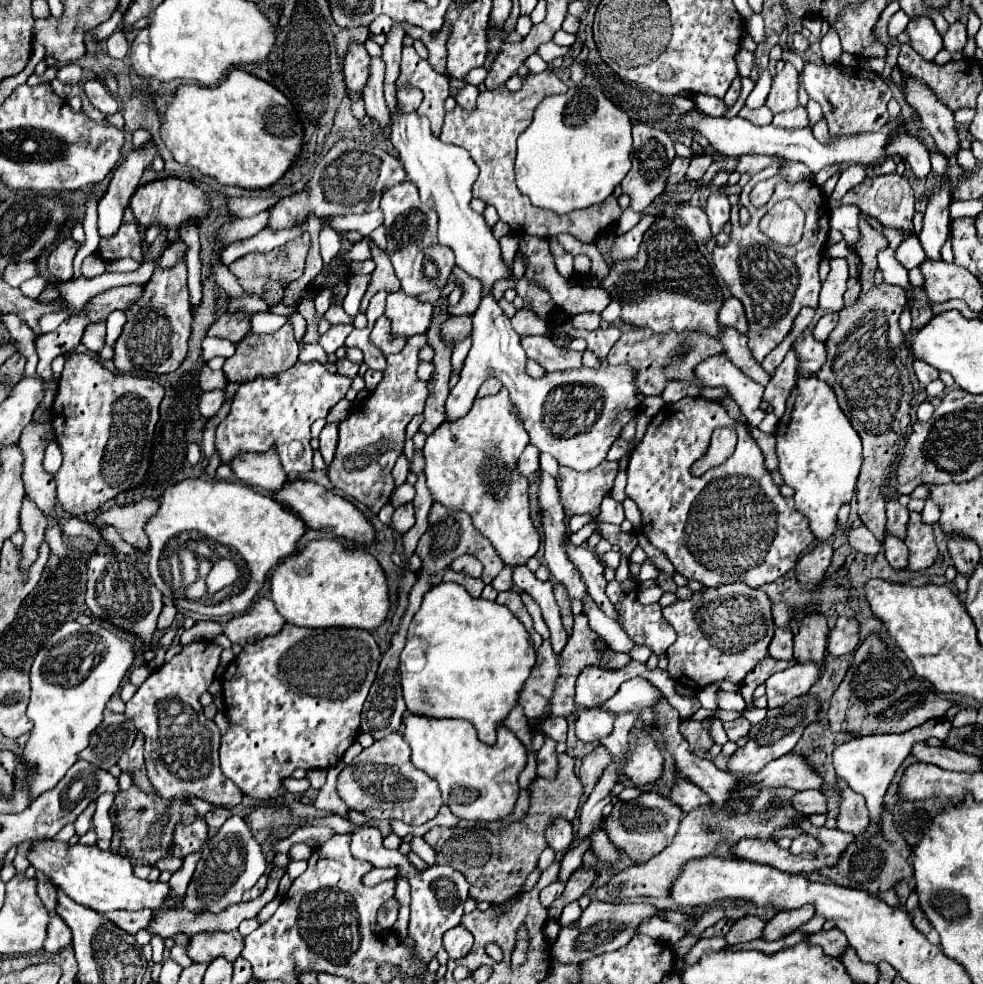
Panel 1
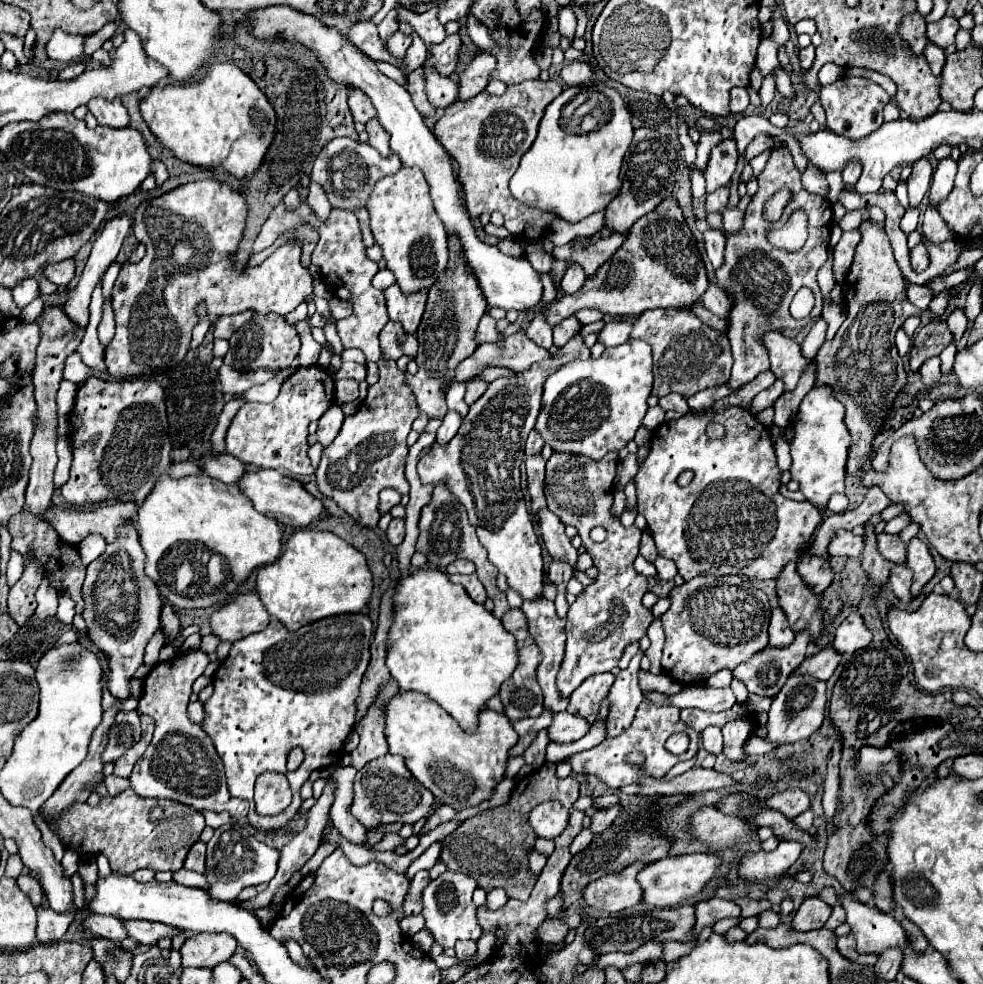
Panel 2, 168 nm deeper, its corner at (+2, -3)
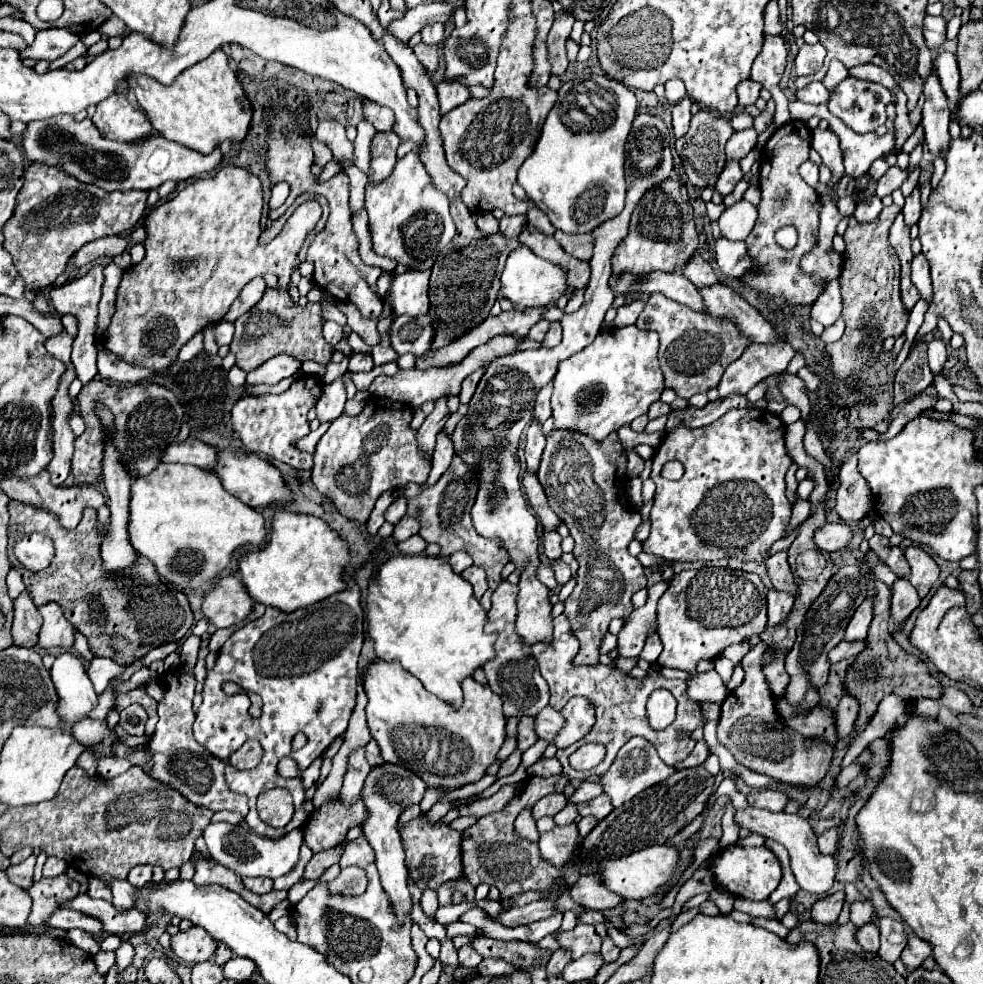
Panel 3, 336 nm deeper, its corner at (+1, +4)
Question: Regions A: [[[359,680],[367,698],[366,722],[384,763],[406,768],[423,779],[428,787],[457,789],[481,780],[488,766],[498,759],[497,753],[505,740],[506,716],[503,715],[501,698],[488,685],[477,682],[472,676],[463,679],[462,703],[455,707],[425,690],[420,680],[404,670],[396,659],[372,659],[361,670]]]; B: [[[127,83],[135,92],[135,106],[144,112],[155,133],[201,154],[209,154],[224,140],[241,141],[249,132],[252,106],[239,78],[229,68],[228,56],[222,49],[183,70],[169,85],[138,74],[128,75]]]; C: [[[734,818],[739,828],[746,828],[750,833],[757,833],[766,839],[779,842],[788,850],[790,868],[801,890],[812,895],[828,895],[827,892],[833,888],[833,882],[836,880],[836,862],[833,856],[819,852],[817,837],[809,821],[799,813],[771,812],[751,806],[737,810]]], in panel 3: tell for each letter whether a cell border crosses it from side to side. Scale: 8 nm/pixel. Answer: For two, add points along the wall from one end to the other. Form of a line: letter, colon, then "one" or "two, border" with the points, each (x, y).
A: one
B: one
C: one

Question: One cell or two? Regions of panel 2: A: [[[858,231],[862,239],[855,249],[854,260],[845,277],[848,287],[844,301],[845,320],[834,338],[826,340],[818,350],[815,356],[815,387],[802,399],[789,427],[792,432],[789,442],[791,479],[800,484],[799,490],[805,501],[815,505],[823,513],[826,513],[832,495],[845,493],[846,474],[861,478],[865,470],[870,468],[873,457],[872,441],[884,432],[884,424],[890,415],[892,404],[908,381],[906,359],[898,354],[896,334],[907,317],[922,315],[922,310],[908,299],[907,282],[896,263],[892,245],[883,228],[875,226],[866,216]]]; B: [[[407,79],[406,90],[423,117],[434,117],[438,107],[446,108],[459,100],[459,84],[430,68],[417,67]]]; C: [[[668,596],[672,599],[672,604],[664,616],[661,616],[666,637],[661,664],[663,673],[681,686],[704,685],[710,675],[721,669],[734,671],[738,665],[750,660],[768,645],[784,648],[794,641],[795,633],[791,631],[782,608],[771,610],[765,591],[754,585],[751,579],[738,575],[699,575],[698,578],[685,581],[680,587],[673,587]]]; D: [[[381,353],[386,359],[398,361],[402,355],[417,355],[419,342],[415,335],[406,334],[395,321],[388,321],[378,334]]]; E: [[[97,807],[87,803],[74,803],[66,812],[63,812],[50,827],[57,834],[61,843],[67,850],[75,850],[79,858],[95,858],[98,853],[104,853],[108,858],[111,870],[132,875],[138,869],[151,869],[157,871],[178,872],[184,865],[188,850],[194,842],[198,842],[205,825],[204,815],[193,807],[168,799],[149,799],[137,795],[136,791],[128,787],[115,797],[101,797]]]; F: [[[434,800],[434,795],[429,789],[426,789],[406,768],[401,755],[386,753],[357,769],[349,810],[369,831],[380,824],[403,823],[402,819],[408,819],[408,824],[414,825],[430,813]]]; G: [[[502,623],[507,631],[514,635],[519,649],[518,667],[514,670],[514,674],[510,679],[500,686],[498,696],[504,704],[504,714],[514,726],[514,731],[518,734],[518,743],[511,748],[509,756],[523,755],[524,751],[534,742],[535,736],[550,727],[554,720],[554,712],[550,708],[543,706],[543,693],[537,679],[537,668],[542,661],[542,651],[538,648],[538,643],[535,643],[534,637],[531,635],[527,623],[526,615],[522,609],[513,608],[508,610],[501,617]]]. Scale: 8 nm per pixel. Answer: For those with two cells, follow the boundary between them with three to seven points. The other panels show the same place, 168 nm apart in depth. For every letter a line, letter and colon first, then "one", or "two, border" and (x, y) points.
A: two, border (815, 386), (825, 384), (844, 409), (843, 422), (851, 437), (845, 465), (847, 473)
B: two, border (423, 67), (428, 100), (436, 108)
C: two, border (771, 610), (767, 627), (769, 644)
D: one
E: one
F: one
G: two, border (543, 706), (540, 714), (516, 719), (512, 722)

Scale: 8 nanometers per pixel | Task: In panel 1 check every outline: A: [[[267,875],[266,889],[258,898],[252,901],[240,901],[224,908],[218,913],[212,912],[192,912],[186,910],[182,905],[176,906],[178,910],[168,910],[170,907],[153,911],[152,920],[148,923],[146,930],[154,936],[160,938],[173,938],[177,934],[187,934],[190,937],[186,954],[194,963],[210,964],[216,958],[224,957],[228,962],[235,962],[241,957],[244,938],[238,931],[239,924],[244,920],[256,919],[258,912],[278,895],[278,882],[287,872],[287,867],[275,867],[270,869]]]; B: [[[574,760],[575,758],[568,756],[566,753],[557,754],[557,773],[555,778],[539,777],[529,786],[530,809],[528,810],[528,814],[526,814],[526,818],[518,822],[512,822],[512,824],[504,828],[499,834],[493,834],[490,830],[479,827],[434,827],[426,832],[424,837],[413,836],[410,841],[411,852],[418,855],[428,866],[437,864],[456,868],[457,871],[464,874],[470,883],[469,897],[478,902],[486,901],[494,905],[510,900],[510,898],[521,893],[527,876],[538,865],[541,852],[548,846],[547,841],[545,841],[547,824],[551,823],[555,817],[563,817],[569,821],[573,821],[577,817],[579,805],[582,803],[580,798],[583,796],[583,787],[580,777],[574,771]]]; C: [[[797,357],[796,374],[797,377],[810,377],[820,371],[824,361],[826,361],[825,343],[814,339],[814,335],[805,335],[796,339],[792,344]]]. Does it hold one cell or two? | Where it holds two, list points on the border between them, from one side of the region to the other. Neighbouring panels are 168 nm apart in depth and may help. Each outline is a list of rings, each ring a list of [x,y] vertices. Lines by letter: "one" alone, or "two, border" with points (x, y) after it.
A: two, border (237, 929), (215, 932), (203, 931), (195, 933), (190, 937)
B: two, border (423, 837), (435, 851), (434, 858), (437, 863)
C: one

